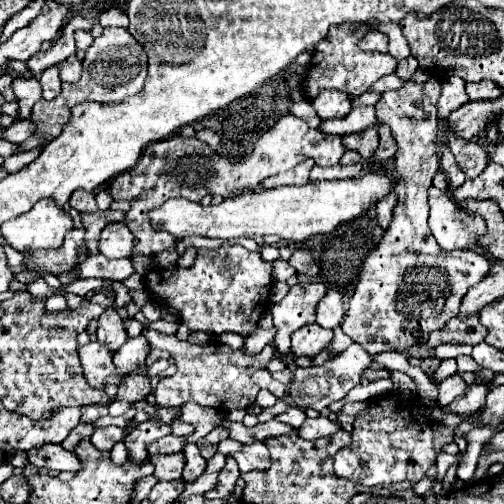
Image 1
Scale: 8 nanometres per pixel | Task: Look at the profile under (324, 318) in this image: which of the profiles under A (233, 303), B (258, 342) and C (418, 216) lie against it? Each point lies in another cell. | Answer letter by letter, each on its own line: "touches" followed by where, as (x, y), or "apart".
A: apart
B: apart
C: touches (344, 315)

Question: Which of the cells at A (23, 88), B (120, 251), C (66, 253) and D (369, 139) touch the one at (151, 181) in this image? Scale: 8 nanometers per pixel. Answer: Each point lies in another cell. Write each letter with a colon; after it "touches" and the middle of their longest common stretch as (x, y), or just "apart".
A: apart
B: touches (132, 234)
C: apart
D: touches (343, 143)

